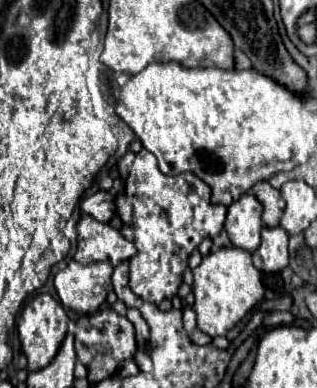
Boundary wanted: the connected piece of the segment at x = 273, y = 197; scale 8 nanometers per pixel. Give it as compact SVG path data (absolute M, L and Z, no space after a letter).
M258 182L252 190L254 190L254 196L260 200L260 204L264 206L264 214L262 214L264 224L268 228L276 228L280 224L284 208L286 208L286 202L282 200L280 192L276 188L272 188L268 182Z

